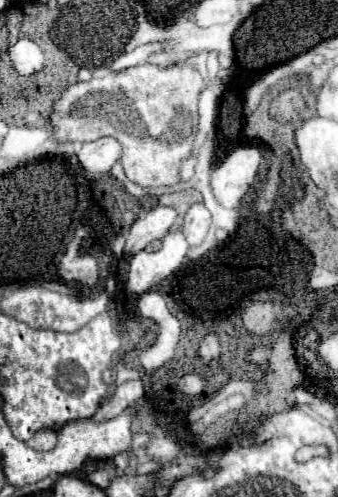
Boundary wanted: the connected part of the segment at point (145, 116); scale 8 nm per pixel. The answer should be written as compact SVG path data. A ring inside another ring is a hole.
M189 61L175 63L167 69L161 69L151 63L143 63L137 67L129 67L119 73L109 73L103 79L95 77L89 83L75 83L71 85L63 97L55 103L55 113L51 115L55 137L61 141L95 141L99 137L115 137L123 143L123 169L125 175L137 185L161 187L161 185L175 185L179 183L179 167L183 159L187 159L193 151L197 127L199 127L199 113L197 101L203 89L203 77L199 71L193 69Z

